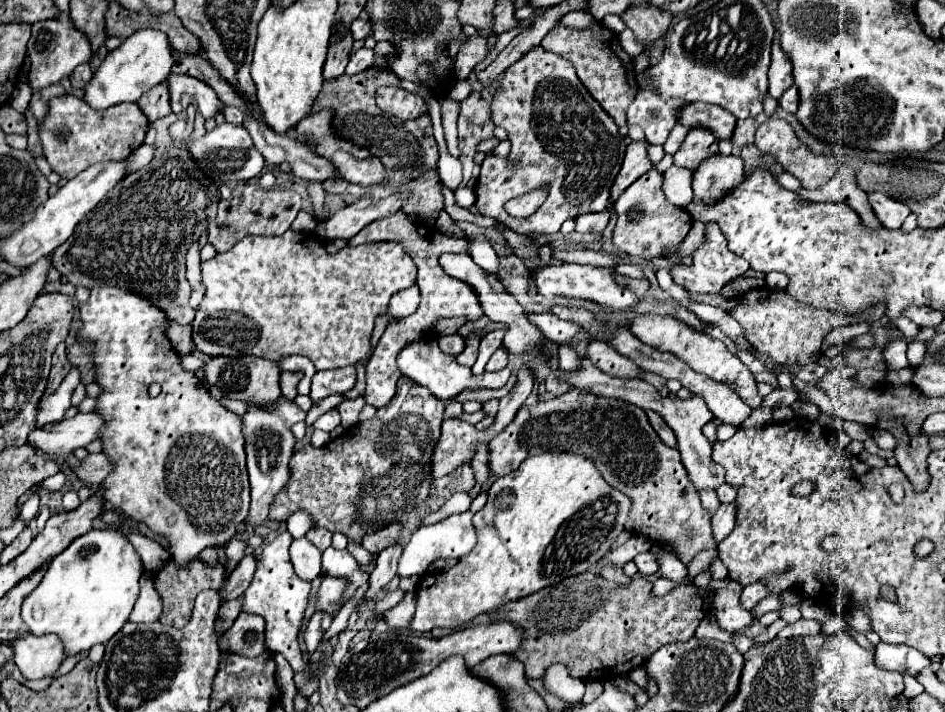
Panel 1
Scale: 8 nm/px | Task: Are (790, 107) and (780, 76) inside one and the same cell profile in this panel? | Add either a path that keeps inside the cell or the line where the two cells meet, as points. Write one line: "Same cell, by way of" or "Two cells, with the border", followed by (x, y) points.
Two cells, with the border (778, 102), (779, 99), (781, 99), (781, 97), (783, 96), (783, 93), (785, 93), (785, 91), (789, 89), (791, 85), (794, 84)

